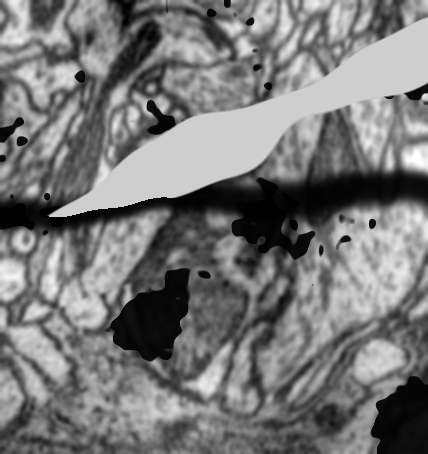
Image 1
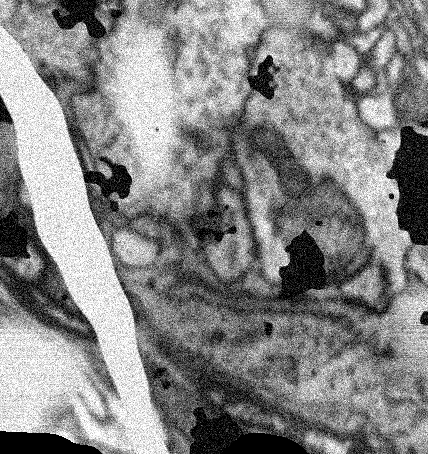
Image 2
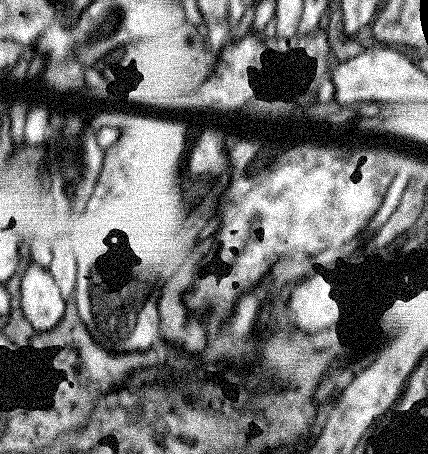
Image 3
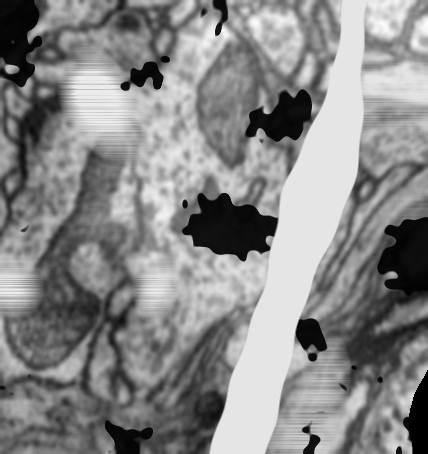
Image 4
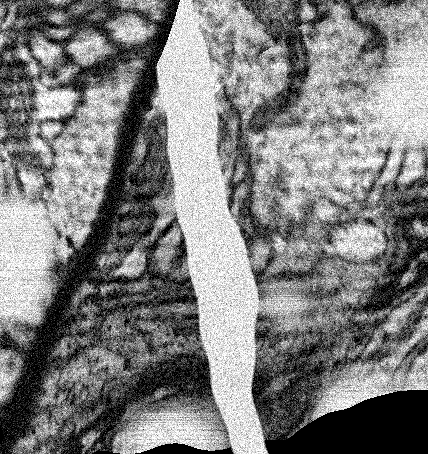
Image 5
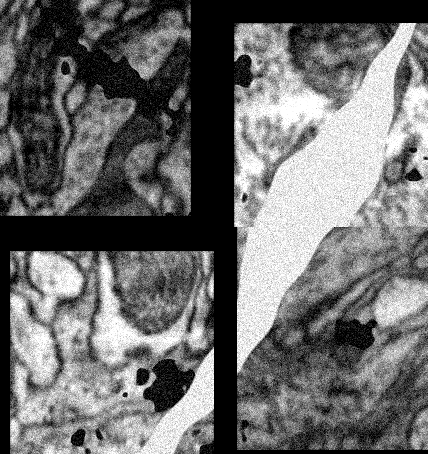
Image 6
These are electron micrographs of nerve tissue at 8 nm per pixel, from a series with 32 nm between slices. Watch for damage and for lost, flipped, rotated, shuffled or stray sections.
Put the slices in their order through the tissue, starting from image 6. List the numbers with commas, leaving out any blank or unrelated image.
6, 4, 1, 3, 5, 2

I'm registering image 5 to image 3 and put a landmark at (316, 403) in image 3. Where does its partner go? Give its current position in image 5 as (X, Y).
(364, 322)

